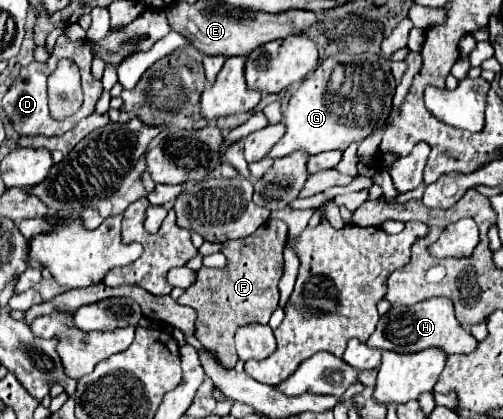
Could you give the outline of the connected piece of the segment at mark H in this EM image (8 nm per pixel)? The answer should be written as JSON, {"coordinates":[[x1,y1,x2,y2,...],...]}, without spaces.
{"coordinates":[[430,298,412,306,392,306,378,322,374,334,366,342,370,348,414,354,426,348,440,348,446,354,468,354,476,348,476,340,470,332,466,332,456,316,454,306,446,298]]}

